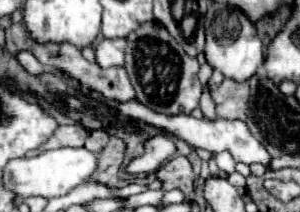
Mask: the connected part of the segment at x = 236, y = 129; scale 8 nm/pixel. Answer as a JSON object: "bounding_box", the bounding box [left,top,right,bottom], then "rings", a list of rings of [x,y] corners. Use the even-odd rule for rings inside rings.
{"bounding_box":[113,100,269,164],"rings":[[[131,100],[131,102],[125,102],[125,104],[115,104],[113,106],[133,118],[133,120],[141,120],[141,122],[147,122],[155,128],[161,128],[165,132],[171,132],[175,136],[179,136],[181,140],[185,140],[187,144],[193,144],[195,148],[203,148],[203,150],[209,150],[209,152],[221,152],[221,150],[229,150],[233,154],[235,160],[239,162],[245,162],[245,164],[253,164],[253,162],[261,162],[261,164],[269,164],[269,154],[267,150],[249,134],[249,128],[245,126],[245,122],[237,122],[237,120],[215,120],[215,122],[209,122],[205,118],[197,120],[193,116],[185,116],[185,114],[179,114],[177,118],[165,118],[165,114],[153,114],[153,110],[149,110],[149,106],[141,106],[141,102],[137,100]]]}

